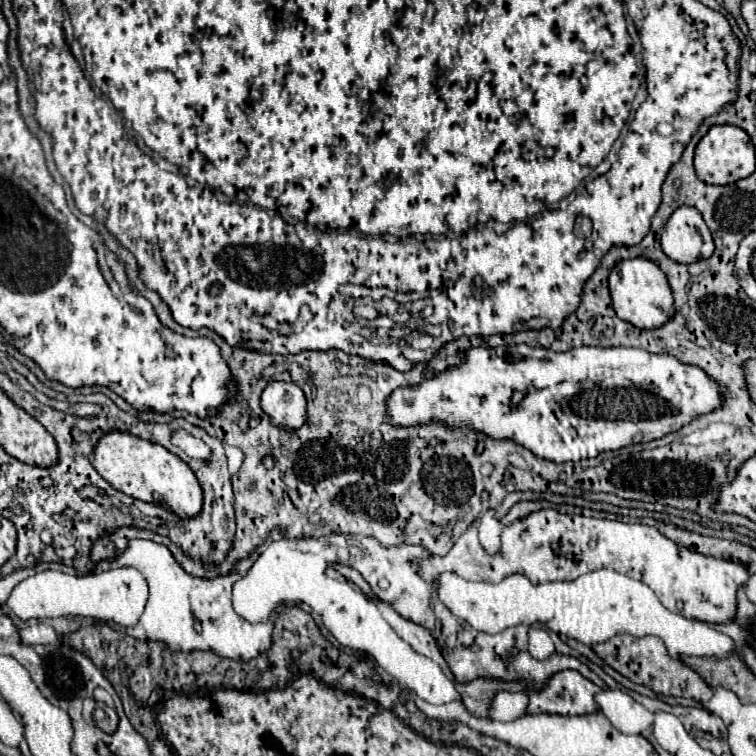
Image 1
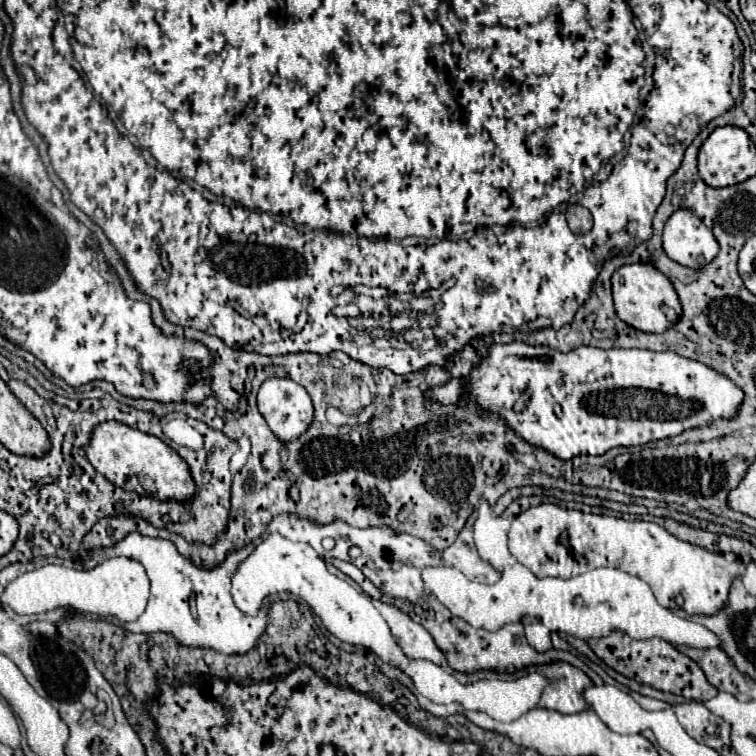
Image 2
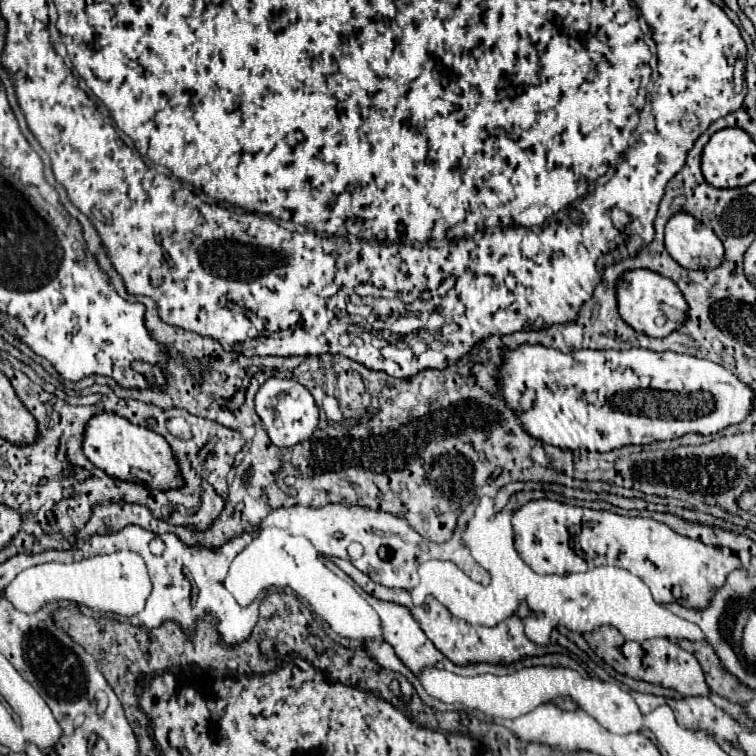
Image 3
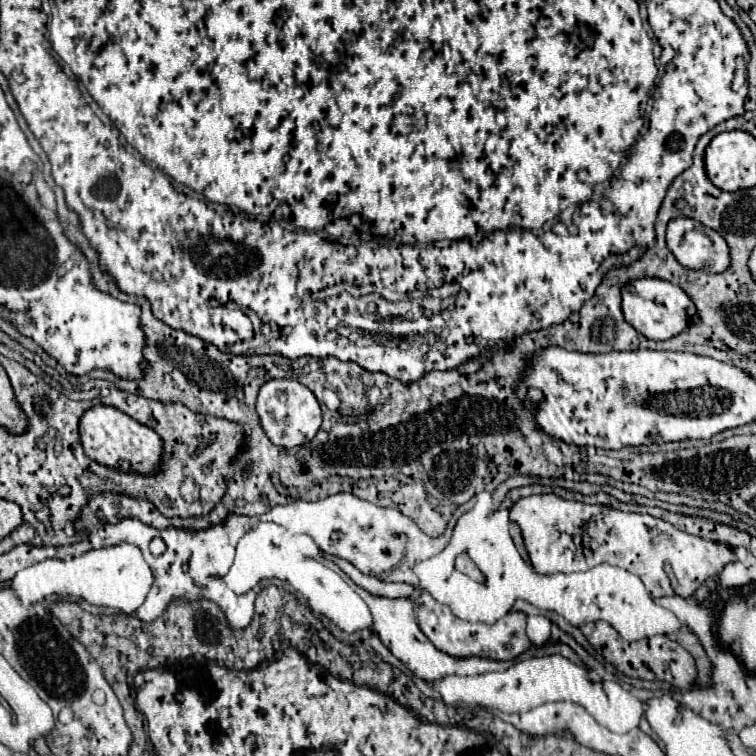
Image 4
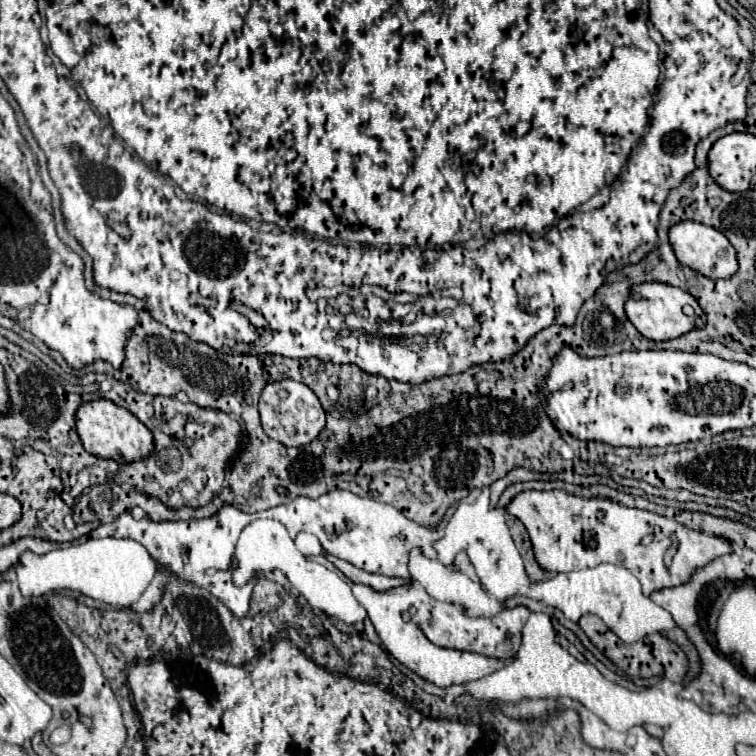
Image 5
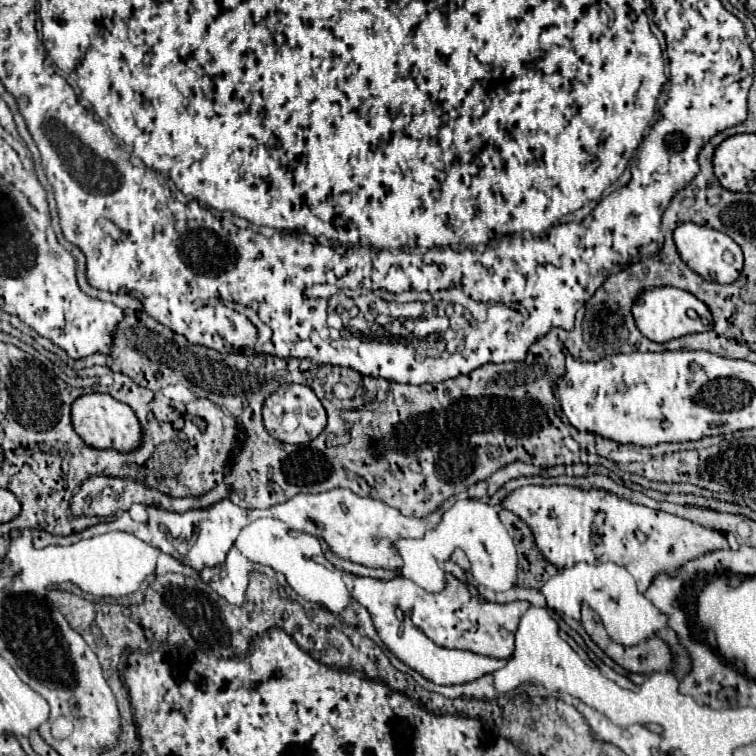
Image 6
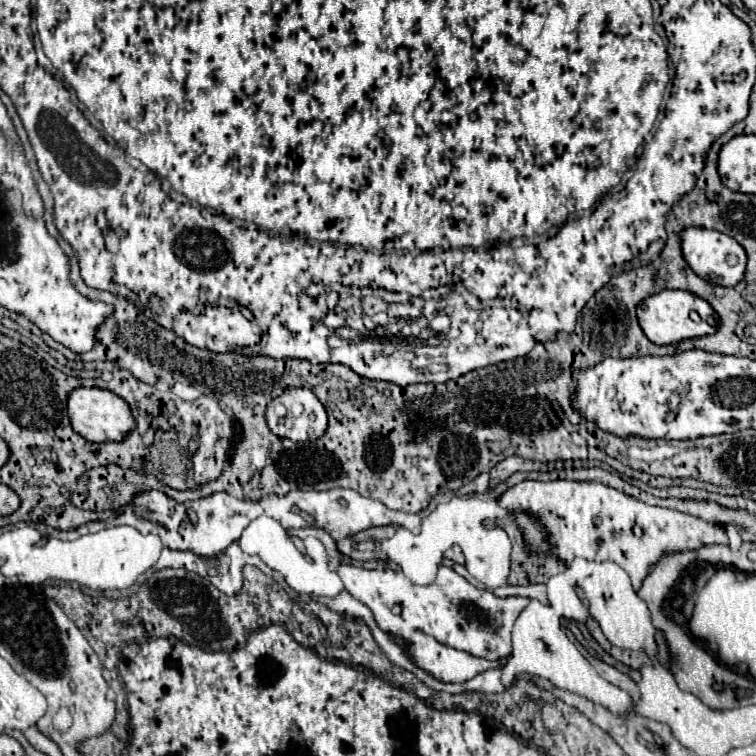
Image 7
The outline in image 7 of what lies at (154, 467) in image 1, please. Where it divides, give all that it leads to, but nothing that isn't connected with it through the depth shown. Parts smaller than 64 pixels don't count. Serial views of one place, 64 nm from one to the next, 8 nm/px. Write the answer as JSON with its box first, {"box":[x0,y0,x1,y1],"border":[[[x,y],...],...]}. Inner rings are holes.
{"box":[68,388,134,442],"border":[[[74,388],[68,396],[68,418],[72,428],[90,442],[122,440],[132,428],[134,420],[128,404],[110,390],[104,388]]]}

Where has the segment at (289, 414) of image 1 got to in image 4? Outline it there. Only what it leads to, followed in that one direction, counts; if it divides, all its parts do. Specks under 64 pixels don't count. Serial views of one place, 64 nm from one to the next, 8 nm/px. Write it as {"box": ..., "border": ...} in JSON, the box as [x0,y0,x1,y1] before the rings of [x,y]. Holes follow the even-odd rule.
{"box":[256,380,322,448],"border":[[[268,380],[258,394],[256,404],[260,424],[266,436],[282,448],[296,448],[308,444],[322,426],[322,410],[316,396],[298,380]]]}

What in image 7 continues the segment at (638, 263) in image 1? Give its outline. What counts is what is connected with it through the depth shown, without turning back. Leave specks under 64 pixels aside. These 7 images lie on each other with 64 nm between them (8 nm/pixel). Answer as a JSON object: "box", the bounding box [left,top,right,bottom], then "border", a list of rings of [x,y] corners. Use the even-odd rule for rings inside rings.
{"box":[638,290,718,346],"border":[[[664,290],[660,294],[654,294],[646,300],[642,300],[638,304],[638,320],[640,320],[640,328],[644,330],[648,340],[654,342],[656,346],[668,346],[668,344],[676,344],[686,338],[708,336],[718,330],[718,322],[716,322],[718,314],[714,312],[714,308],[704,298],[694,296],[692,292],[686,292],[686,290]],[[692,310],[696,310],[702,316],[702,322],[690,320]]]}

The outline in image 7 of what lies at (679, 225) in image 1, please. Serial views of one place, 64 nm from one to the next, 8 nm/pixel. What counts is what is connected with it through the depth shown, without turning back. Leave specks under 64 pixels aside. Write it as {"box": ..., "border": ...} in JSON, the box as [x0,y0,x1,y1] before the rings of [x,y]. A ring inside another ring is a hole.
{"box":[682,228,748,286],"border":[[[688,228],[682,232],[682,252],[684,252],[684,260],[688,262],[688,266],[710,284],[736,286],[738,282],[744,280],[748,256],[744,248],[728,234],[706,230],[706,228]]]}

